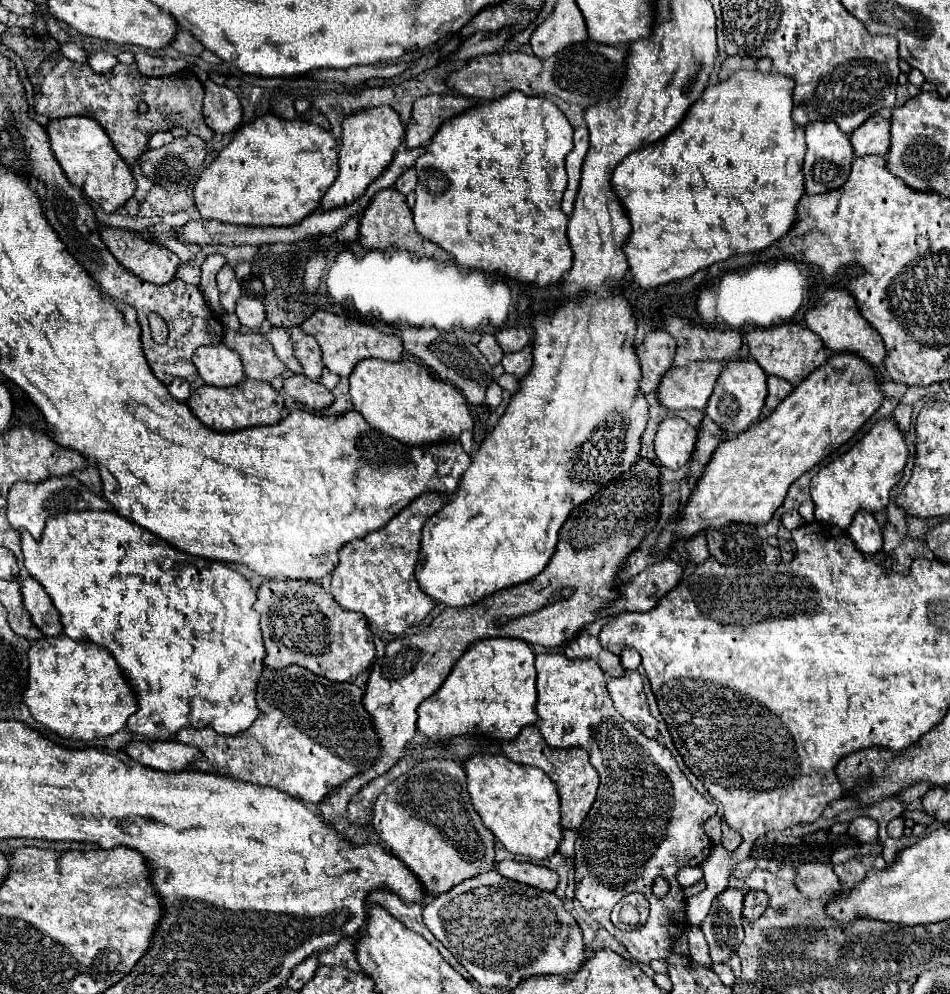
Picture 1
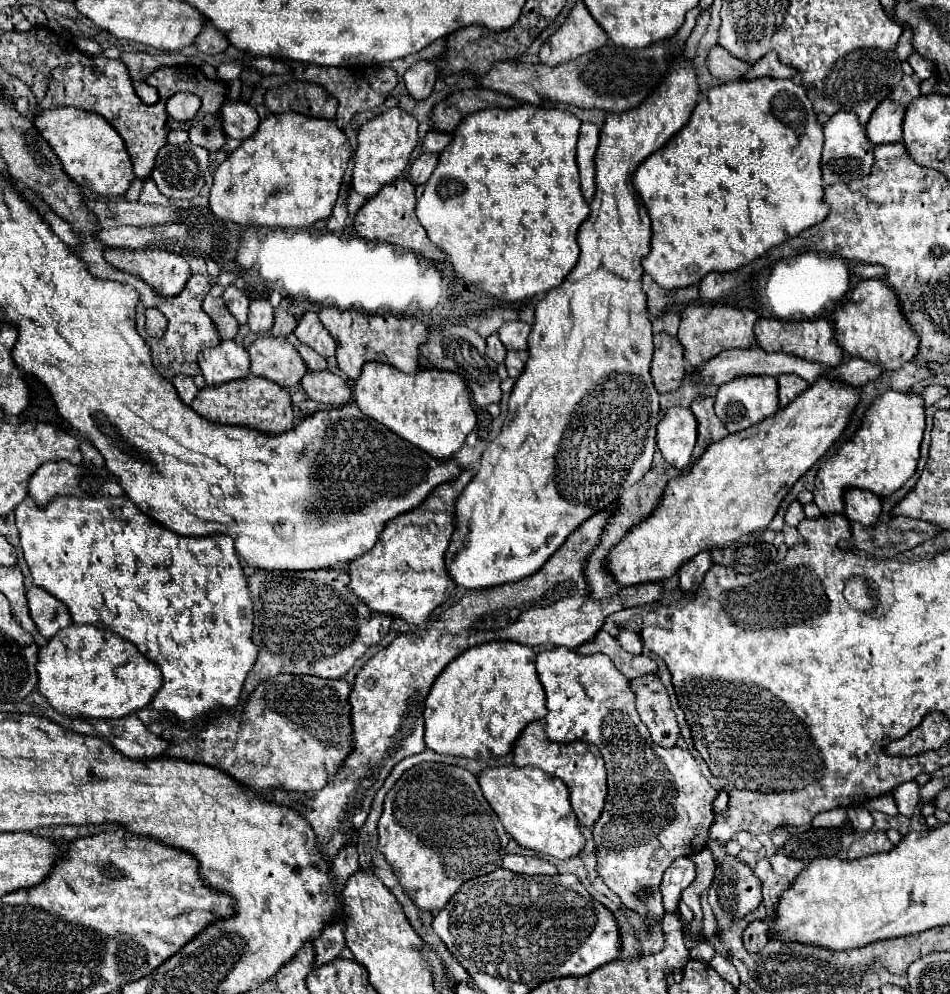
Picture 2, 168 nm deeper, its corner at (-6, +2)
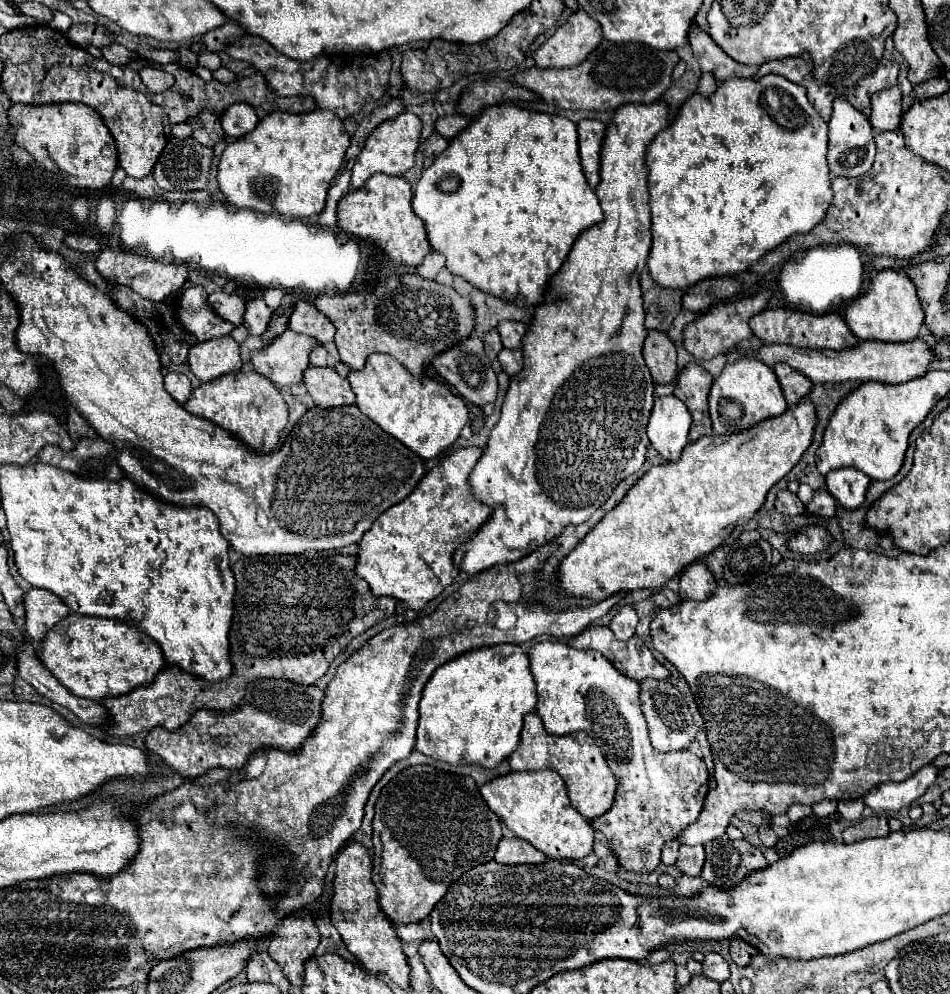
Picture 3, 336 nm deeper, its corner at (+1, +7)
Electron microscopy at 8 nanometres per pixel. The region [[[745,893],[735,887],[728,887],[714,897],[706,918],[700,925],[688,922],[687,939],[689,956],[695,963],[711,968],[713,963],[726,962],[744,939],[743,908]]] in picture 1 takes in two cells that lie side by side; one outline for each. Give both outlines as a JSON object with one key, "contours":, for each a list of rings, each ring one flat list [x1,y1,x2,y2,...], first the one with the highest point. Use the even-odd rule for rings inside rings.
{"contours":[[[738,888,723,889,700,924,713,963,726,962,744,939,744,898,745,893]],[[688,922,687,932,685,934,689,942,689,956,693,962,711,968,713,962,709,954,709,947,705,935,700,925,692,925]]]}

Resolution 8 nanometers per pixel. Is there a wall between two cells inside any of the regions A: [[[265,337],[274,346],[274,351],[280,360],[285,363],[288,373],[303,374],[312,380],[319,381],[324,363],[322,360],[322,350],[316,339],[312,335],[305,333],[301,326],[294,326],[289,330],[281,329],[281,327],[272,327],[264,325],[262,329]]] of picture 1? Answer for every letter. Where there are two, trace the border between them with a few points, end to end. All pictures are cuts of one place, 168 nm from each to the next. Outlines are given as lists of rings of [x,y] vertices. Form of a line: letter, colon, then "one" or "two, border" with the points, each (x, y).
A: two, border (289, 330), (289, 340), (293, 347), (294, 355), (301, 364), (303, 373)

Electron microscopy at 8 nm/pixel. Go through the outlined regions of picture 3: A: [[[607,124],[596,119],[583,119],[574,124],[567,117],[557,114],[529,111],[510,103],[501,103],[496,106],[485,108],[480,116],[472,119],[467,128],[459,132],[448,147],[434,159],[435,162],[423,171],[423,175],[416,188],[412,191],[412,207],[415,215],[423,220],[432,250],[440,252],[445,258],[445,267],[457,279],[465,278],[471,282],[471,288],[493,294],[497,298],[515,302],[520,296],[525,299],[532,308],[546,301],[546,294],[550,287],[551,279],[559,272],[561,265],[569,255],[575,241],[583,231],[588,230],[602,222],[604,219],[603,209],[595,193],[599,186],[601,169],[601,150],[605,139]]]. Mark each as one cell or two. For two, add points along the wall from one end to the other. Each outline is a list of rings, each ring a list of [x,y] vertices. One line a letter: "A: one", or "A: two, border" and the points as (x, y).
A: two, border (576, 124), (578, 154), (582, 165), (582, 172), (586, 177), (586, 181), (594, 190)

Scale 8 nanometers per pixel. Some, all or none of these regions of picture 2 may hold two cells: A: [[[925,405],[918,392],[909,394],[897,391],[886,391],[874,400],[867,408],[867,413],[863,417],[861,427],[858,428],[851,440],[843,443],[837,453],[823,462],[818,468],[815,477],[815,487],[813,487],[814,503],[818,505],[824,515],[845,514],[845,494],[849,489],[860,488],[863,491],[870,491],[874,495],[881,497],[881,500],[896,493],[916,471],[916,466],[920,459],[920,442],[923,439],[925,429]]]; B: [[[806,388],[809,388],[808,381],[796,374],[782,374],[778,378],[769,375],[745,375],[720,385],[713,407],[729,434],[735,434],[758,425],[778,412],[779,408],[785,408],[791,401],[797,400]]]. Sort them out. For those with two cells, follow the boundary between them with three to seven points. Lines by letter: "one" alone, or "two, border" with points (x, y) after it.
A: one
B: two, border (777, 378), (777, 393), (779, 407)

